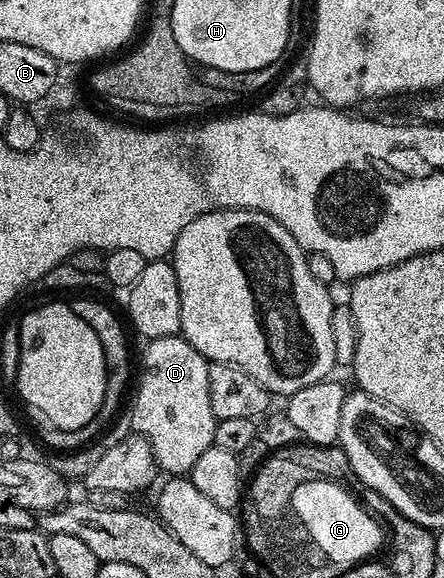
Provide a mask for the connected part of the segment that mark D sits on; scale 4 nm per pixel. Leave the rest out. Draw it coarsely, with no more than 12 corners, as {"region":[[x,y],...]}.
{"region":[[149,341],[131,429],[186,474],[214,442],[210,364]]}

